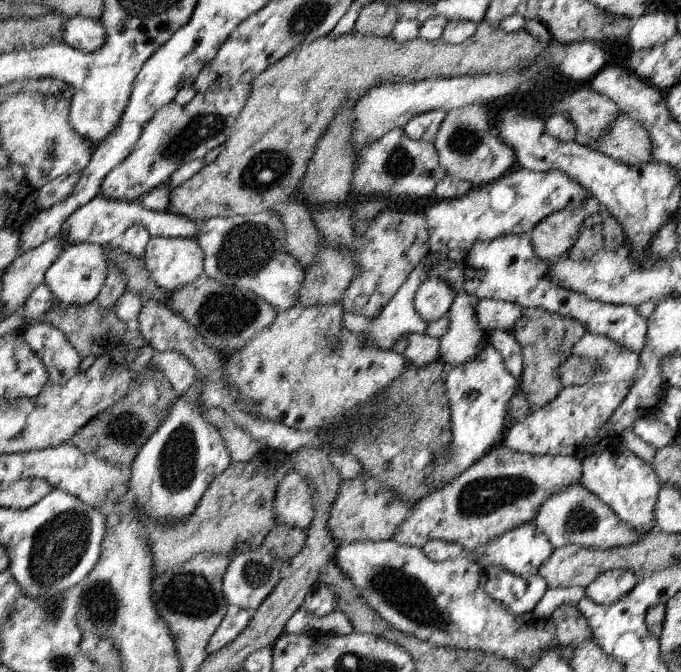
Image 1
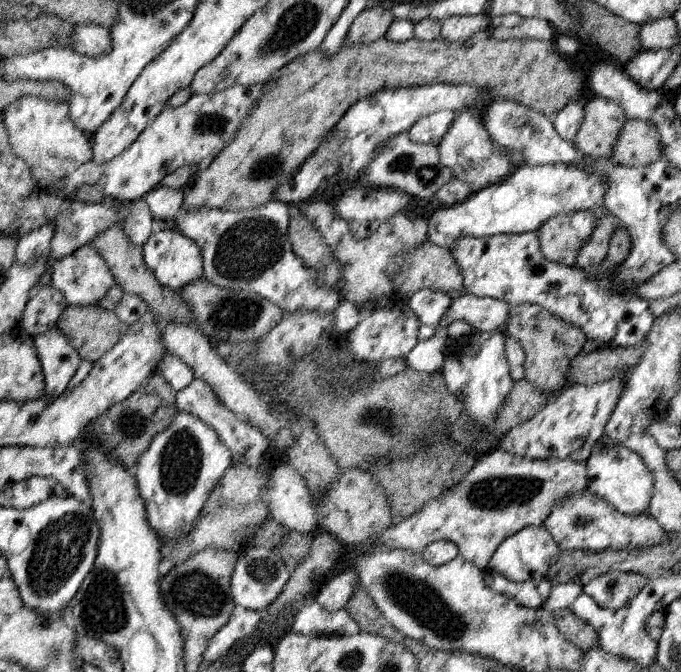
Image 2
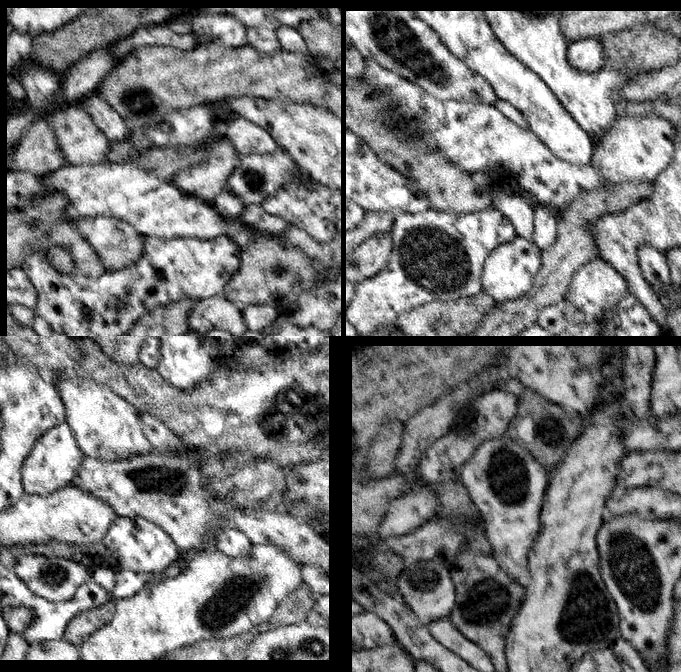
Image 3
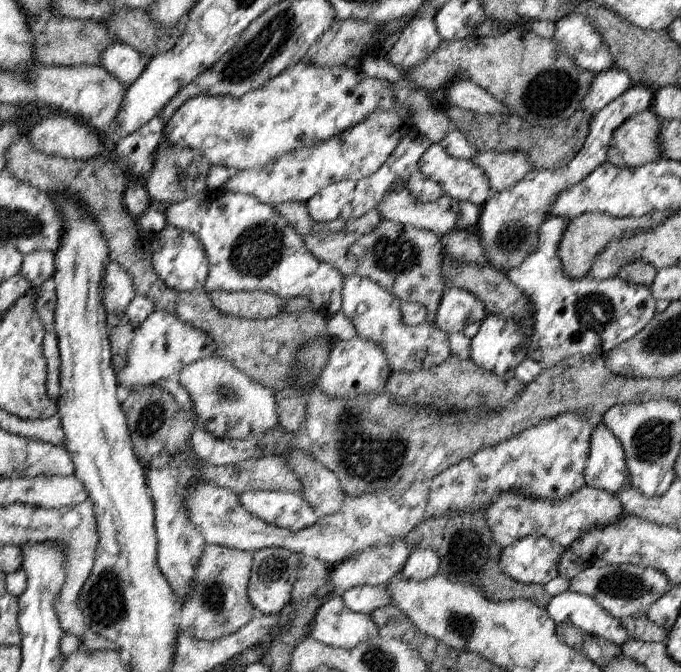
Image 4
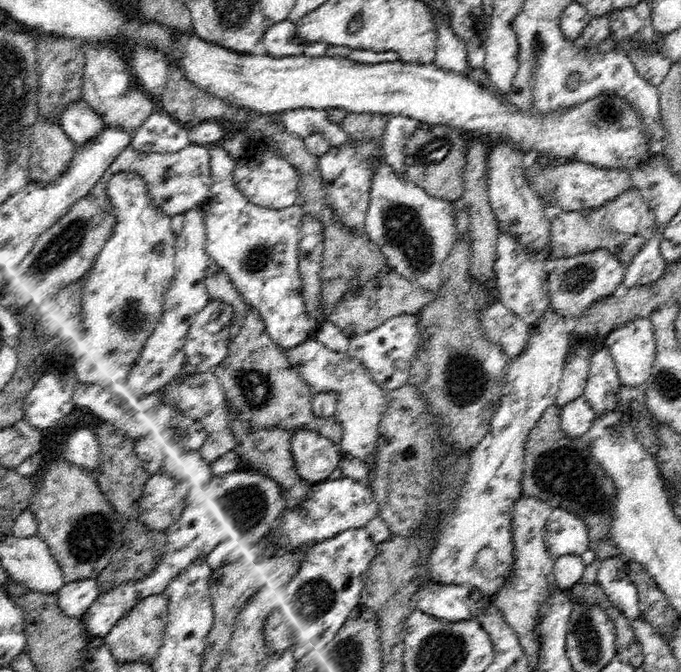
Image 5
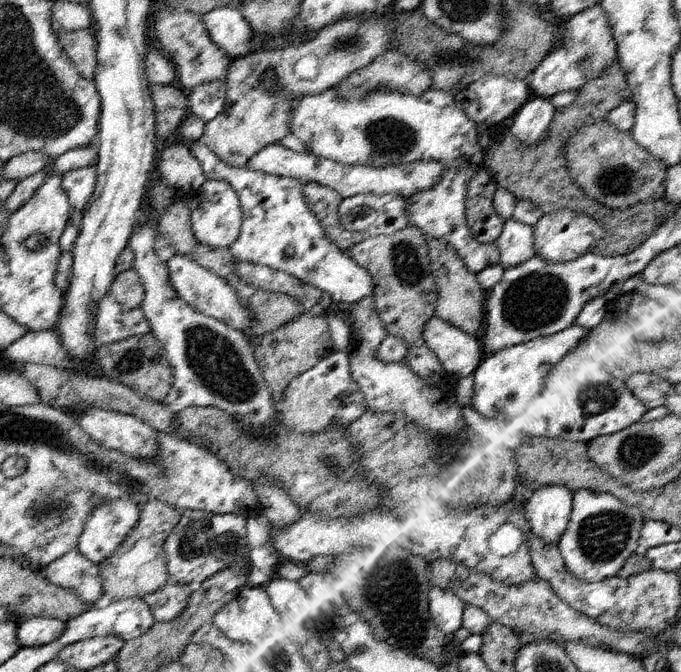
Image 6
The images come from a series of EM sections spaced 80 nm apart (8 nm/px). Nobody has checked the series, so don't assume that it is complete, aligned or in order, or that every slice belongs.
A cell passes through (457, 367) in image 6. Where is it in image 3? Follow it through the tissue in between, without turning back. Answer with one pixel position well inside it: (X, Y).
(215, 312)

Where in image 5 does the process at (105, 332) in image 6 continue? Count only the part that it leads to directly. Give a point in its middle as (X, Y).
(397, 130)

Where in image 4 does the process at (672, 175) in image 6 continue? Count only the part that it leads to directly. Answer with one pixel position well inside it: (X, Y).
(611, 84)

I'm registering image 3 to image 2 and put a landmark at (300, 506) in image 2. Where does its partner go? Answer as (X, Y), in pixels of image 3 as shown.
(391, 516)

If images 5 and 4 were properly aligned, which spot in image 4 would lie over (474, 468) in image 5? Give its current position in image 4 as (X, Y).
(466, 470)

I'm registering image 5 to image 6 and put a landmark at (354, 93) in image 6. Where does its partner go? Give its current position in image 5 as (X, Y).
(106, 271)

